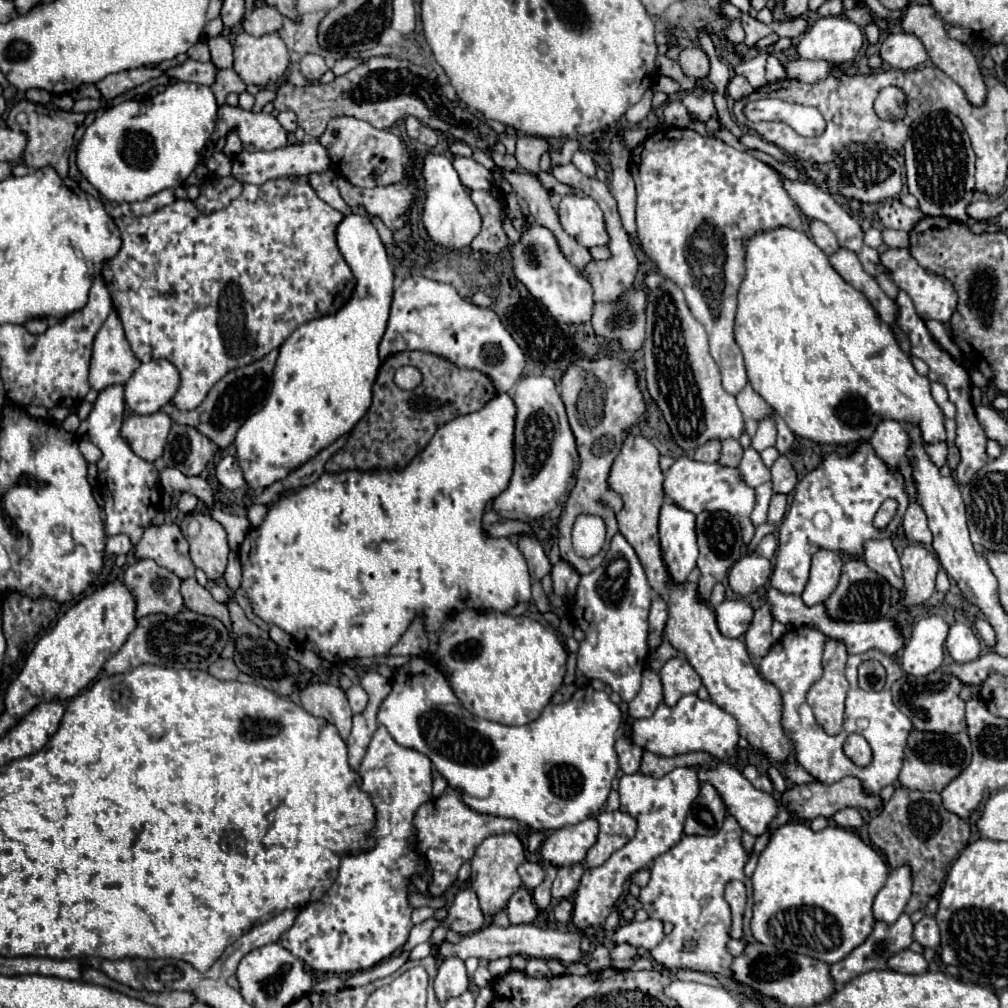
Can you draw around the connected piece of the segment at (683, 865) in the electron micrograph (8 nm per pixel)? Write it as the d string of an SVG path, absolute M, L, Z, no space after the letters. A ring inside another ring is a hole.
M728 816L718 834L682 836L682 840L674 848L670 848L666 854L658 856L652 862L650 882L640 890L640 902L650 918L674 924L672 934L668 934L652 950L652 958L668 970L688 968L698 972L732 976L734 956L726 948L726 942L730 940L732 914L728 902L724 900L724 888L732 880L740 880L746 884L748 904L744 912L744 937L752 937L749 930L752 918L752 882L744 876L744 864L748 860L748 854L740 844L740 836L742 828L732 816ZM688 942L694 942L692 950L688 950Z

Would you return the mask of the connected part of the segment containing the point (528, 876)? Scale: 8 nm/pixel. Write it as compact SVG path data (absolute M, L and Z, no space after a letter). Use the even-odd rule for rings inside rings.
M530 856L526 858L520 866L518 866L518 874L522 878L522 884L528 888L528 890L534 890L542 880L544 880L544 870L540 866L540 862Z

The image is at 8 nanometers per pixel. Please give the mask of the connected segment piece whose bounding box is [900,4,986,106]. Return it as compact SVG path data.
M908 4L906 12L904 12L902 20L900 20L900 26L902 26L904 32L914 34L914 36L918 36L922 40L922 44L924 44L930 60L936 64L936 68L940 68L954 82L958 82L964 88L964 92L966 92L966 96L968 96L968 100L972 104L980 106L984 102L986 86L984 86L984 80L982 80L982 74L980 74L980 68L976 64L974 54L962 42L950 40L950 36L944 30L944 22L940 20L938 12L930 4Z

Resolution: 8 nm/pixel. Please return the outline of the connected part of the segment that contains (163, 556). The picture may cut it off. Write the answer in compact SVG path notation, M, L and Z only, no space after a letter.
M174 522L150 526L136 546L136 558L152 558L180 578L194 576L196 570L188 556L188 542Z

